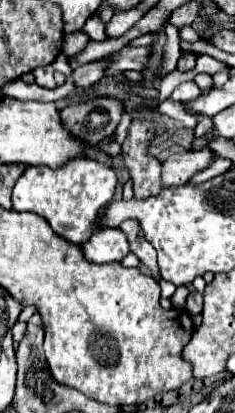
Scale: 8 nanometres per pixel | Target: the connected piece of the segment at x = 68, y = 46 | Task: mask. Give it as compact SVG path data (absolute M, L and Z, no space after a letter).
M85 32L66 34L63 40L63 52L65 52L67 56L75 56L75 54L79 54L79 52L85 48L87 40L89 40L89 36L87 36Z

